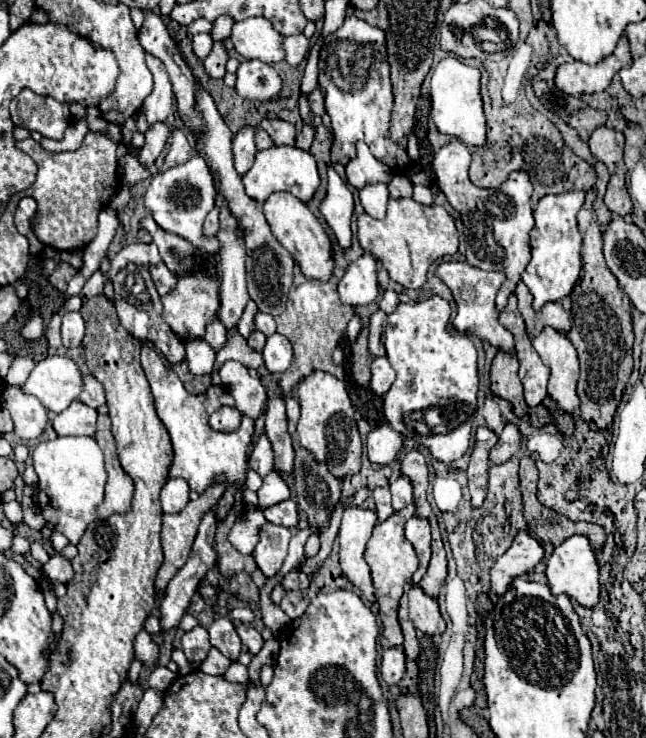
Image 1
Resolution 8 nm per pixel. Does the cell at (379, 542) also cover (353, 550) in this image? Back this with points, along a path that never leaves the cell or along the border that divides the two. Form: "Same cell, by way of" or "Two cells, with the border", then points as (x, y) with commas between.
Two cells, with the border (376, 602), (371, 571), (367, 562), (365, 562), (363, 554), (365, 553), (373, 528), (378, 522)

